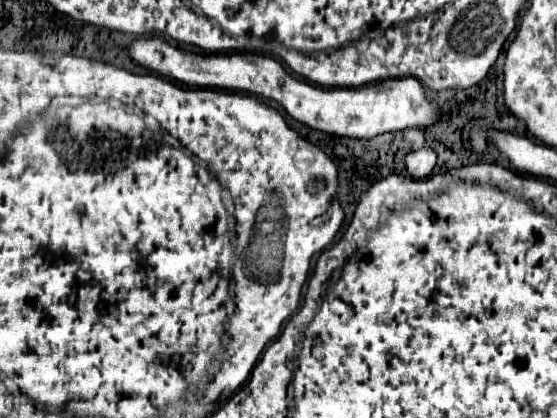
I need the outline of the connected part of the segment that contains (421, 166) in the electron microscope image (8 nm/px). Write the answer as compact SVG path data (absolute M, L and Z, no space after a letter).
M420 149L420 151L412 151L406 155L406 171L412 179L430 177L434 165L436 165L434 149Z

